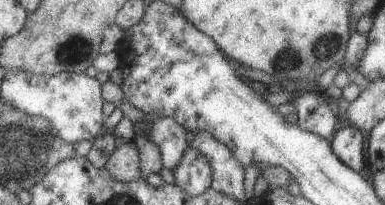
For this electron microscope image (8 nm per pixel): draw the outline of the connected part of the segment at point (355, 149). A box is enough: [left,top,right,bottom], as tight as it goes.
[330,125,365,174]

